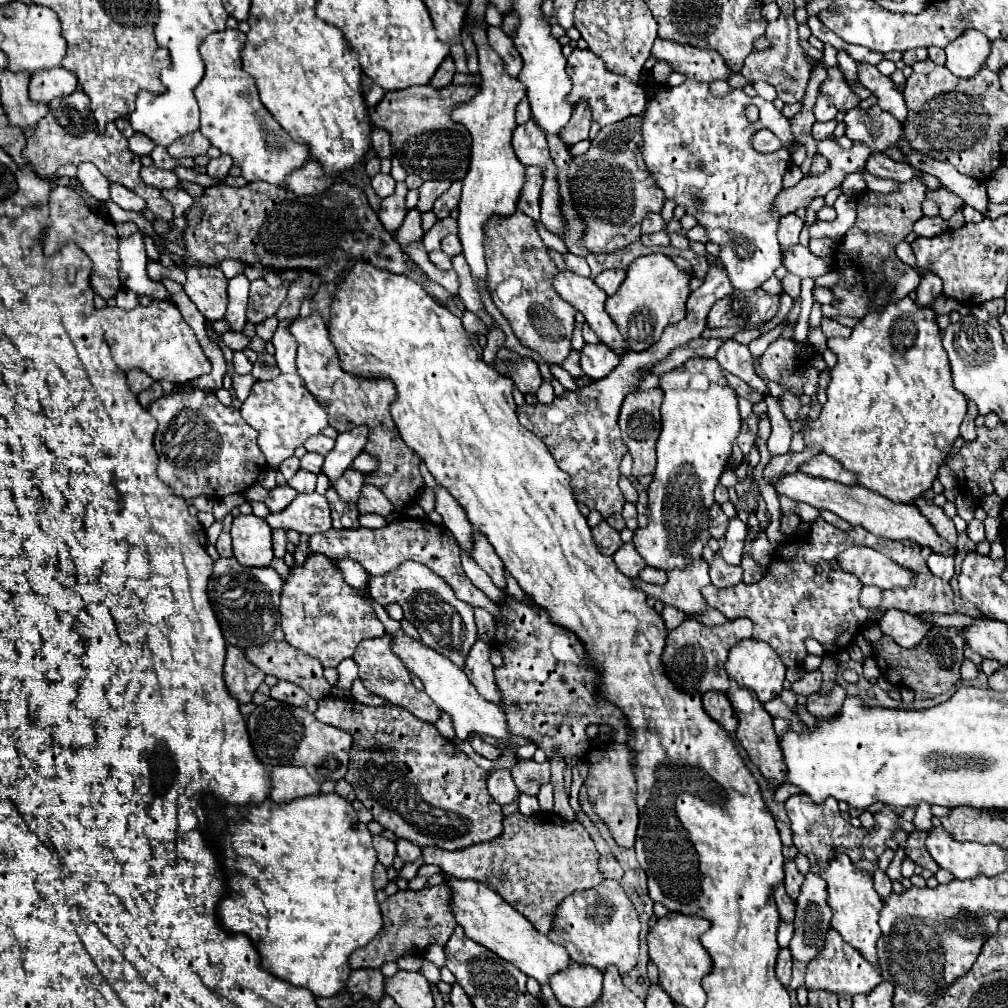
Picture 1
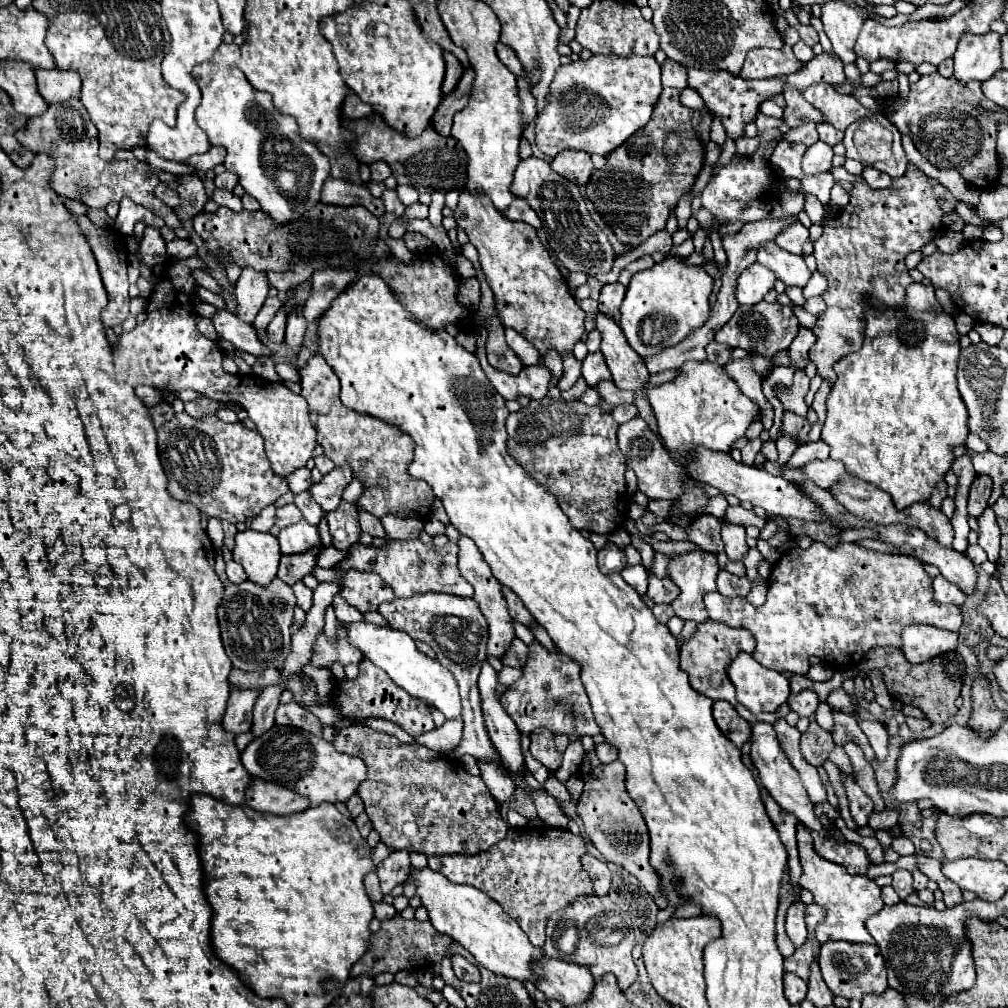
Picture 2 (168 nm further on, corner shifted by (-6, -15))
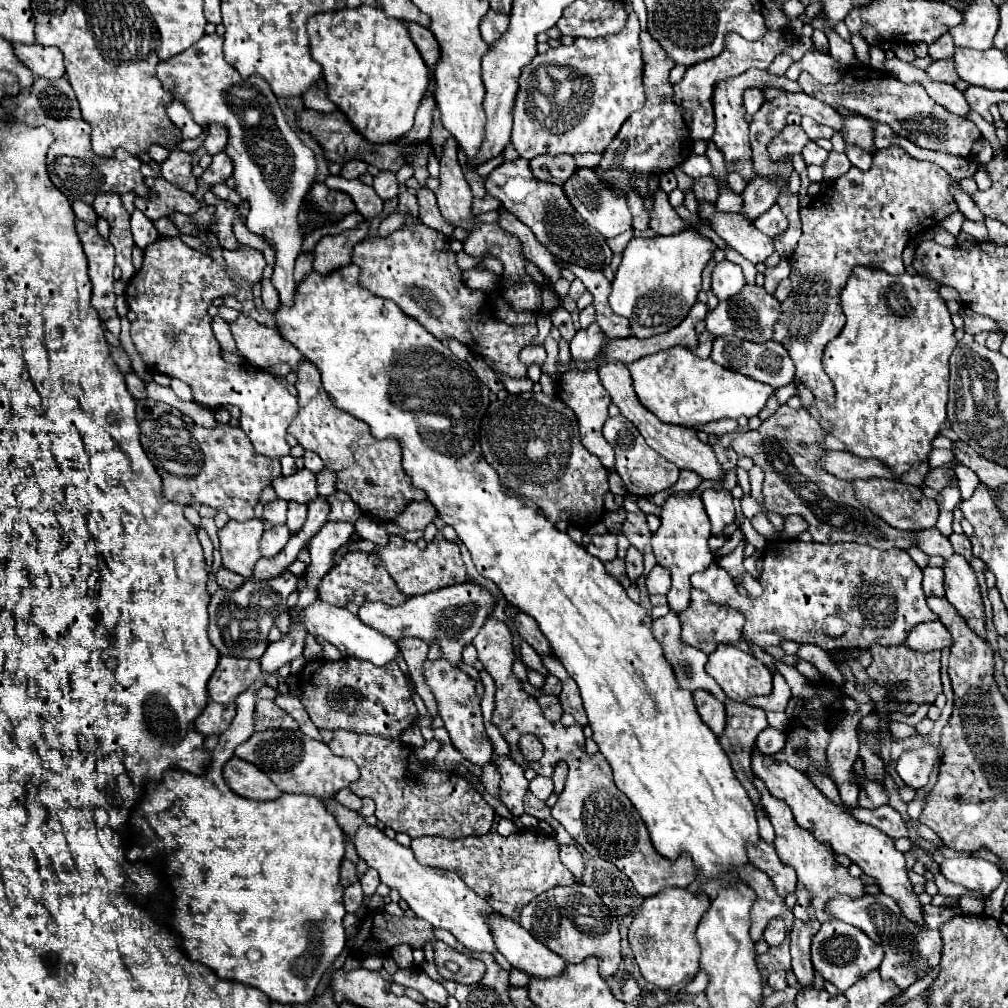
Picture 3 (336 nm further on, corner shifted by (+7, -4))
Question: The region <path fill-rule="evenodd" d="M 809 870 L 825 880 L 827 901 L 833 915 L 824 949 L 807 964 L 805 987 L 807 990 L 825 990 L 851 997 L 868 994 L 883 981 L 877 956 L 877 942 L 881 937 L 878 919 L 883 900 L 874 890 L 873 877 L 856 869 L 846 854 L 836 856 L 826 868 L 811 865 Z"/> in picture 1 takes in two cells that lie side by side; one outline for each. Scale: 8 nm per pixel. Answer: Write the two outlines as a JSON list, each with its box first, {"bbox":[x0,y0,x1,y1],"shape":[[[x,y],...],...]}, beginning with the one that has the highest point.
[{"bbox":[811,854,883,967],"shape":[[[840,854],[826,868],[811,865],[812,872],[819,874],[827,885],[827,901],[832,908],[831,929],[837,930],[845,942],[856,949],[874,967],[879,965],[877,942],[881,937],[879,915],[883,900],[874,890],[873,877],[869,873],[856,869],[846,854]]]},{"bbox":[805,929,882,997],"shape":[[[830,929],[825,940],[824,949],[815,960],[807,964],[805,987],[807,990],[825,990],[832,994],[847,994],[855,997],[868,994],[882,983],[879,967],[874,967],[862,954],[845,942],[837,930]]]}]

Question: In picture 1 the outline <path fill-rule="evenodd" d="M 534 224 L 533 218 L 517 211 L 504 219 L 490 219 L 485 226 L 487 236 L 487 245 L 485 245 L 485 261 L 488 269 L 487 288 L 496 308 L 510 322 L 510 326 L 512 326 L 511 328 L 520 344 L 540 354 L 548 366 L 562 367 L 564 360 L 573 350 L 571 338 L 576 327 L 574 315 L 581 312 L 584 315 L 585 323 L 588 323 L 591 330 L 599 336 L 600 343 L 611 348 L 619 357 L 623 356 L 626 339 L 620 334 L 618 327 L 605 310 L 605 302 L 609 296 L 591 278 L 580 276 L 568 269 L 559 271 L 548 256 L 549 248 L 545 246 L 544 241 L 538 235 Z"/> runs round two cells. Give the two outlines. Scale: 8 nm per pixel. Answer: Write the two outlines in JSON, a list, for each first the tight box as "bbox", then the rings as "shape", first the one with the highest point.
[{"bbox":[485,212,577,366],"shape":[[[523,212],[504,219],[490,219],[485,226],[489,294],[502,312],[522,346],[542,356],[548,366],[560,366],[572,352],[571,338],[577,311],[554,290],[553,277],[559,272],[534,227],[535,221]]]},{"bbox":[552,269,626,357],"shape":[[[566,269],[554,275],[552,284],[565,302],[584,315],[585,323],[599,336],[601,344],[611,348],[619,357],[625,354],[626,339],[605,310],[609,296],[594,280]]]}]

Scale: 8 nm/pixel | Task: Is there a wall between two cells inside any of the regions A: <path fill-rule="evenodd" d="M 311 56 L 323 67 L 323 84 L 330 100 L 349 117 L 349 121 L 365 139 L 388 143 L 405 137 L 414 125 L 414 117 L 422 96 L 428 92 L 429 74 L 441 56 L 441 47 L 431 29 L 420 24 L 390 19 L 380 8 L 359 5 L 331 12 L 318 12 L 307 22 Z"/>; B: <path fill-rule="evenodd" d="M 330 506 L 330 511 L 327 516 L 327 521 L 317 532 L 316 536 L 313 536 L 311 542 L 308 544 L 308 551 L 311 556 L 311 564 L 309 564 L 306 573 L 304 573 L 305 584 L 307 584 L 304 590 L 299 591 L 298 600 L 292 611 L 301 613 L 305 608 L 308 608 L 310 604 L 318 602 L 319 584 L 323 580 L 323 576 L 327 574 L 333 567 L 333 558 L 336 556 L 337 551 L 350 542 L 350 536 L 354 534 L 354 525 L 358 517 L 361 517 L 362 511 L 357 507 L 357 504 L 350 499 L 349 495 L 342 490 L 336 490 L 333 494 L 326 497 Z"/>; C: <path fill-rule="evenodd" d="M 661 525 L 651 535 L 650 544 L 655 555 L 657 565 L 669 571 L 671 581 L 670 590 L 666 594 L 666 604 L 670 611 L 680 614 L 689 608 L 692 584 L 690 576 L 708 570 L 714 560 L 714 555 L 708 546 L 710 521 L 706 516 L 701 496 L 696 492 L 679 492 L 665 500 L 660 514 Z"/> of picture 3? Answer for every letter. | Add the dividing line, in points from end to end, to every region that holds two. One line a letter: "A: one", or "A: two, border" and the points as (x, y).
A: two, border (404, 21), (410, 38), (430, 70)
B: two, border (328, 521), (349, 521), (353, 525)
C: one

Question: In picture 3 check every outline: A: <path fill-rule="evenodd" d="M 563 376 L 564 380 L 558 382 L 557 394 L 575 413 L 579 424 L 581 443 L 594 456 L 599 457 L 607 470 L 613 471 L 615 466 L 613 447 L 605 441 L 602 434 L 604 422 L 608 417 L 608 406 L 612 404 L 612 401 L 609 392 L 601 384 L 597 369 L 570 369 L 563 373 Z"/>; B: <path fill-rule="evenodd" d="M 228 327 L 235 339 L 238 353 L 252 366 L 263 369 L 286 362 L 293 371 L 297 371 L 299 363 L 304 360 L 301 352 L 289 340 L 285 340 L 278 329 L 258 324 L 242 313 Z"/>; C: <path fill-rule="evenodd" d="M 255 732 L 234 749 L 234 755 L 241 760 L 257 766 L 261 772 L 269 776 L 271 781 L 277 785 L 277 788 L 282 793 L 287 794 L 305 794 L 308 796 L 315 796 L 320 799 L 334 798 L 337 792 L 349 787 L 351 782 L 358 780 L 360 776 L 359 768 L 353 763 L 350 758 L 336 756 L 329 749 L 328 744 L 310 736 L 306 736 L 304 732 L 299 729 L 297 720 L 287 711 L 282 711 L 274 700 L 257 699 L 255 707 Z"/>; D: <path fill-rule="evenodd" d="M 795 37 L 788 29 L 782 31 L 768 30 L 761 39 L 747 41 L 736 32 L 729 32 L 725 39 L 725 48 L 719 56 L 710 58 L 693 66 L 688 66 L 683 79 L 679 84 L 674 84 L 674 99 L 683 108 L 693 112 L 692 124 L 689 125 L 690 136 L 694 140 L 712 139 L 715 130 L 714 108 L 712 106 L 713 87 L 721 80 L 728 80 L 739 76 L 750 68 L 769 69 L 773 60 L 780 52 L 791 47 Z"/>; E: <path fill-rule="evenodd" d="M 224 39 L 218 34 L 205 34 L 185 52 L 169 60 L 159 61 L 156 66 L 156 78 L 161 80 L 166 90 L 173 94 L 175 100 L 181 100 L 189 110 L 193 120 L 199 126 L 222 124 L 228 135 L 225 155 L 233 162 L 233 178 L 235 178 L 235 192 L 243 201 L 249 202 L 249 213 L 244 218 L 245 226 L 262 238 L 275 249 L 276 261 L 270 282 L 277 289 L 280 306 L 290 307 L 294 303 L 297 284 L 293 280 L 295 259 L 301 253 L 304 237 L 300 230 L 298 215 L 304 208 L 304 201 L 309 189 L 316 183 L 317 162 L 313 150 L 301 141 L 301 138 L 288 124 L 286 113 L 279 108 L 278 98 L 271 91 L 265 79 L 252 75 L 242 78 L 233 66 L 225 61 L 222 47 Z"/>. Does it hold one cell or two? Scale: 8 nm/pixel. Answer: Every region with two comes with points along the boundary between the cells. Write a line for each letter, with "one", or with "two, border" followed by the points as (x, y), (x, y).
A: one
B: one
C: two, border (298, 729), (268, 727), (256, 731)
D: one
E: one

